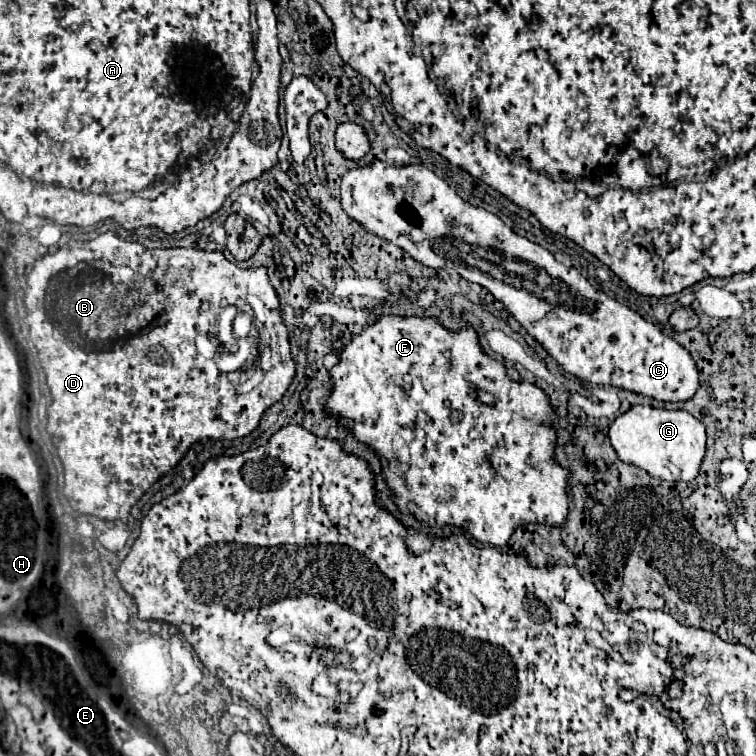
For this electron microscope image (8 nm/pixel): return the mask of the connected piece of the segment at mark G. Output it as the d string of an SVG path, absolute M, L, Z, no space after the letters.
M631 406L609 426L609 442L621 462L637 466L667 482L691 482L699 474L705 456L705 426L687 410L667 410L653 406Z

